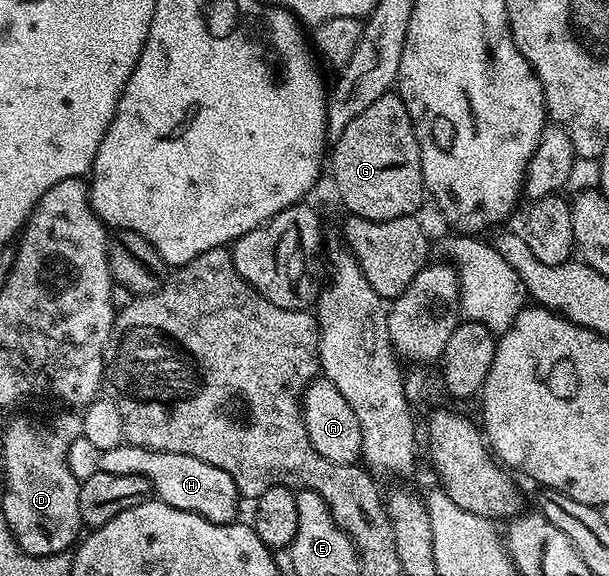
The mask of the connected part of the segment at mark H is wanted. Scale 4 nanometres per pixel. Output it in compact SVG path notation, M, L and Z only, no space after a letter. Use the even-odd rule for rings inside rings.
M127 442L114 446L114 450L100 453L100 471L106 474L138 474L150 482L155 499L166 502L178 510L198 514L215 524L235 524L240 512L242 497L234 486L234 478L202 458L190 458L190 454L170 454L162 450L150 450Z

